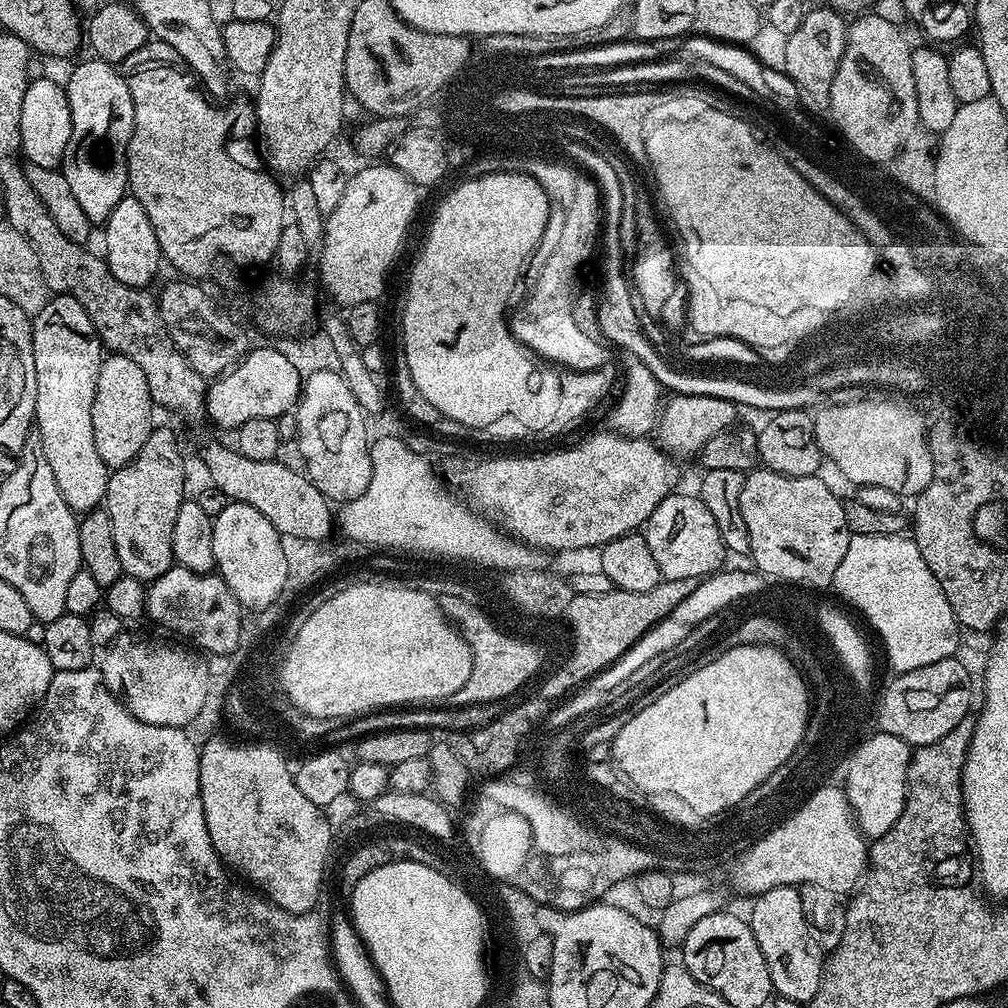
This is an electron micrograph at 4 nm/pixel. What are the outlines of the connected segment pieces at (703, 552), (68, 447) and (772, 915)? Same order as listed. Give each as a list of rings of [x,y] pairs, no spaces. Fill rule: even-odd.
[[[668,495],[654,510],[654,514],[650,514],[642,534],[646,538],[650,550],[654,553],[654,562],[658,562],[658,570],[663,579],[694,578],[695,580],[700,580],[701,578],[709,577],[712,573],[720,571],[724,562],[726,549],[722,542],[722,534],[718,534],[718,525],[714,523],[710,510],[706,510],[706,506],[700,501],[699,495],[676,495]]]
[[[53,295],[31,321],[36,375],[34,432],[40,437],[42,454],[50,462],[62,498],[77,514],[91,512],[103,505],[110,475],[98,454],[98,446],[94,446],[92,421],[94,390],[106,349],[86,310],[69,296]]]
[[[774,886],[751,901],[750,923],[754,938],[758,938],[758,950],[766,958],[770,970],[770,982],[776,996],[794,998],[794,1002],[807,1005],[818,994],[818,982],[824,973],[825,953],[814,942],[814,934],[802,914],[802,898],[796,886]]]

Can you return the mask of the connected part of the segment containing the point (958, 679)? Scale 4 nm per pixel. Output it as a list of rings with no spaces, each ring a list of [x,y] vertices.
[[[947,656],[942,662],[930,662],[930,666],[918,666],[918,670],[901,672],[891,678],[884,693],[879,693],[874,713],[880,723],[877,724],[879,731],[894,734],[894,738],[902,738],[902,742],[916,748],[938,742],[938,738],[946,738],[946,734],[969,715],[972,680],[967,666],[956,656]]]

